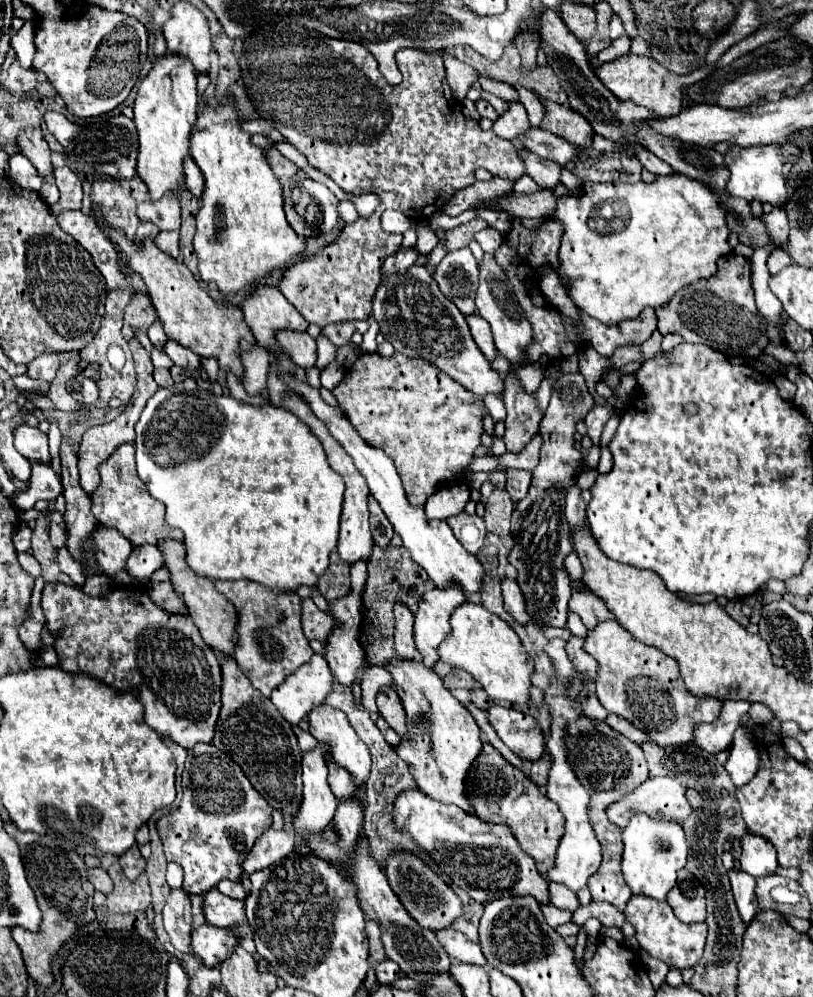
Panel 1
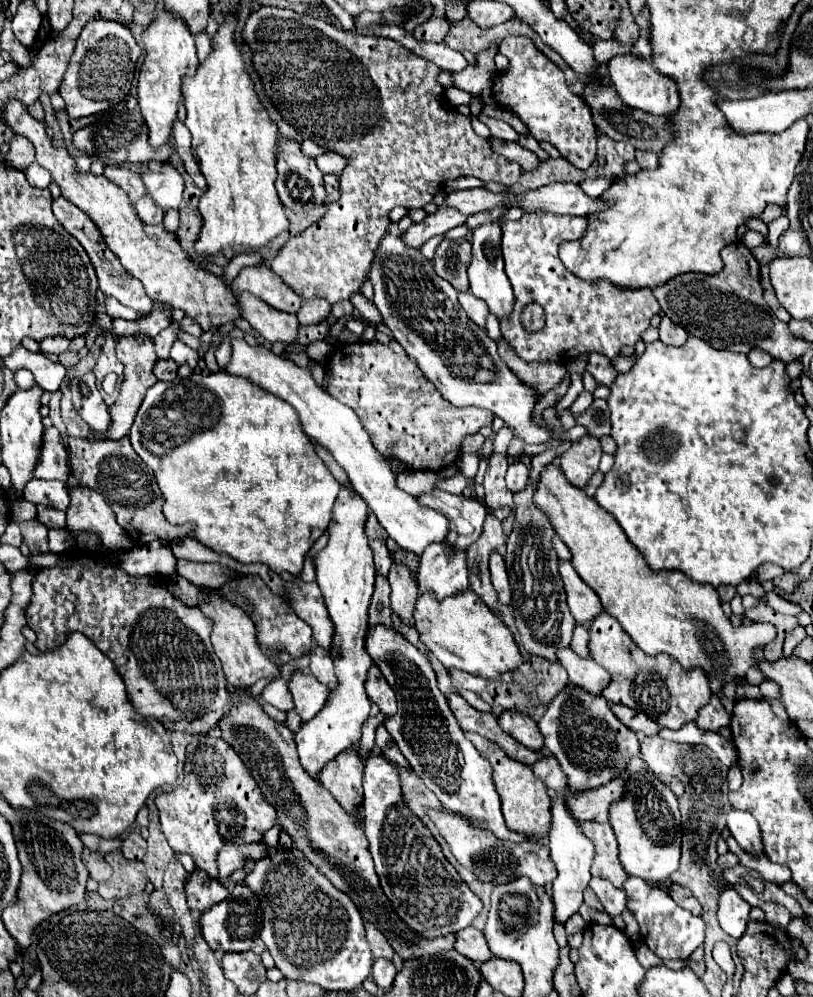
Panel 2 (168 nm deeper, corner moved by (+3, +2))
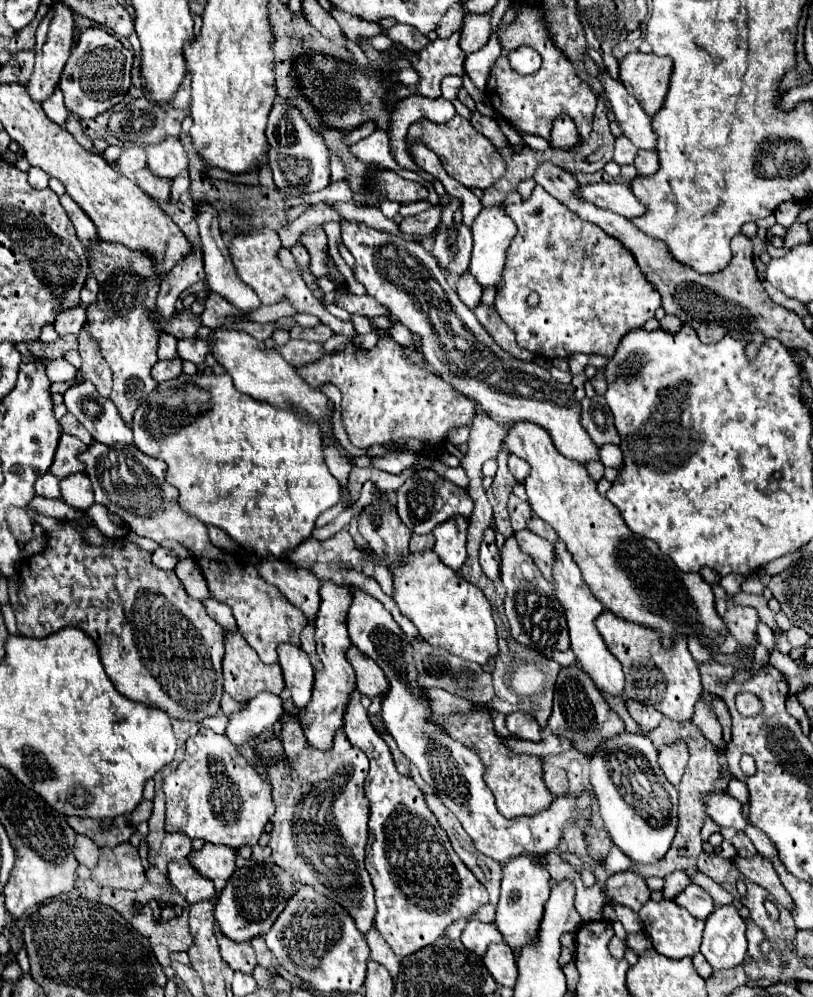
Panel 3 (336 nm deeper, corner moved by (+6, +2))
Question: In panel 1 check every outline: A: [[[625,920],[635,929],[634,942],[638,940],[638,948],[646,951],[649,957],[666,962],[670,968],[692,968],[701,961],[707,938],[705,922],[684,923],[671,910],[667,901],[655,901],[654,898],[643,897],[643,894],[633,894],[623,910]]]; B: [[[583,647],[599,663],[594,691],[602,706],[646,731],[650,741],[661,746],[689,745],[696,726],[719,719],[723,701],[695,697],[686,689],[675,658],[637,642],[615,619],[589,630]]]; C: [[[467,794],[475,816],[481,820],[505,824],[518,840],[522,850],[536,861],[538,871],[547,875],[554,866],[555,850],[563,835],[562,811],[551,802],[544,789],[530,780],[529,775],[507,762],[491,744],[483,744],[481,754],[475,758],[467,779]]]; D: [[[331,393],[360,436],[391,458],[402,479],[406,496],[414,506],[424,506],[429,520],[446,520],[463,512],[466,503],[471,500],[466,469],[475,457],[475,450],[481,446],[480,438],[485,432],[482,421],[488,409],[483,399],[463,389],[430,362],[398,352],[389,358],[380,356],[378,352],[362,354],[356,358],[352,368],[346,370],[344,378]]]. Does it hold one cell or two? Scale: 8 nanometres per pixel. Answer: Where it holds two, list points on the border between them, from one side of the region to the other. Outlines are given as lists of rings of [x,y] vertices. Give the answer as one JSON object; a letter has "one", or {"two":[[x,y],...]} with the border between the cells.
{"A":"one","B":"one","C":"one","D":{"two":[[466,483],[453,482],[441,486],[424,502],[424,506]]}}

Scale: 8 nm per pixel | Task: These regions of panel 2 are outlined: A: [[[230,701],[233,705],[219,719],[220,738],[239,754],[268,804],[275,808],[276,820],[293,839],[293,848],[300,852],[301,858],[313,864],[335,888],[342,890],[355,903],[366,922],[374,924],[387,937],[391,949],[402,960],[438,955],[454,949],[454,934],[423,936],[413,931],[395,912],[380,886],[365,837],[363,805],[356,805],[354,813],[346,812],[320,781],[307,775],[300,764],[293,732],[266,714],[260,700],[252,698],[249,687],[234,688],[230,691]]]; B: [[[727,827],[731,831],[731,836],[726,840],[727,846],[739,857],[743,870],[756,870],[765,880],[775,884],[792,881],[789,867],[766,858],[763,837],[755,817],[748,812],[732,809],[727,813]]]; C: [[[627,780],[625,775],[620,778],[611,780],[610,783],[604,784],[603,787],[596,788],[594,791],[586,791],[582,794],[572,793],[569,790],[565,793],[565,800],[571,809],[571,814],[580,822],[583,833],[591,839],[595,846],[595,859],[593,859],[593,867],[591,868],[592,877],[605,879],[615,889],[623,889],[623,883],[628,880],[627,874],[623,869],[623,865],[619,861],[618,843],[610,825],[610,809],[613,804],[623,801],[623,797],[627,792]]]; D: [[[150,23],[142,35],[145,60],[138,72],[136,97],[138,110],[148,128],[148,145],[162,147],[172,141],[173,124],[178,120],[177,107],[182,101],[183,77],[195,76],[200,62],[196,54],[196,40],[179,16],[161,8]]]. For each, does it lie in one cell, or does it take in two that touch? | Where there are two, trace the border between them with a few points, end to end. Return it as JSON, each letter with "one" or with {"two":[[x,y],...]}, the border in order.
{"A":"one","B":{"two":[[732,835],[736,843],[747,853],[751,855],[765,855]]},"C":{"two":[[580,823],[584,820],[609,823]]},"D":"one"}

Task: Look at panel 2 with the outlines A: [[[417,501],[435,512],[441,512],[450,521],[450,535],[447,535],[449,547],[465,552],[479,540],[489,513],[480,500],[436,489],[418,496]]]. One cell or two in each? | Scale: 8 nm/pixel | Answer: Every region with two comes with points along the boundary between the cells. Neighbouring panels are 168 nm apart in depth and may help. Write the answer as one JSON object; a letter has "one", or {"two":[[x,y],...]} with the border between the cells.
{"A":"one"}

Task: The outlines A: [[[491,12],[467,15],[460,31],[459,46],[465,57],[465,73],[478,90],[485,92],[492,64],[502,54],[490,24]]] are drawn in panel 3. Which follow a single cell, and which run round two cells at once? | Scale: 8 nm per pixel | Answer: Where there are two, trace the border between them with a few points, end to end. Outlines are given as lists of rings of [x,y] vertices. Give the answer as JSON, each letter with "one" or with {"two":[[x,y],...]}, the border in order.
{"A":{"two":[[493,34],[479,49],[466,56]]}}

